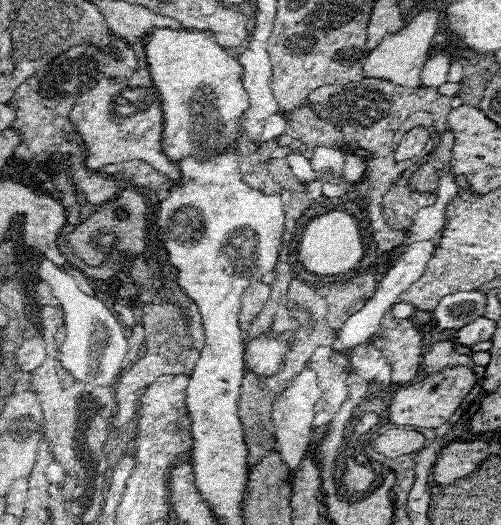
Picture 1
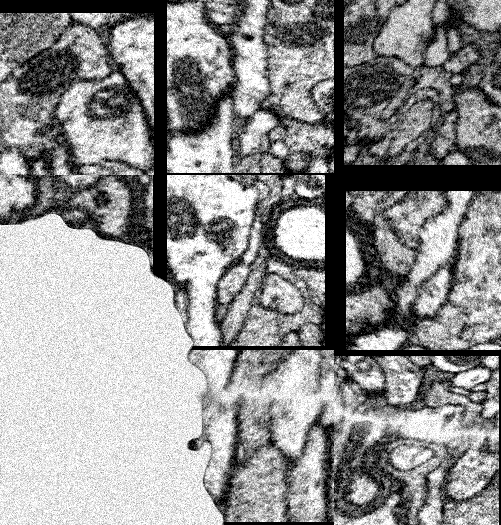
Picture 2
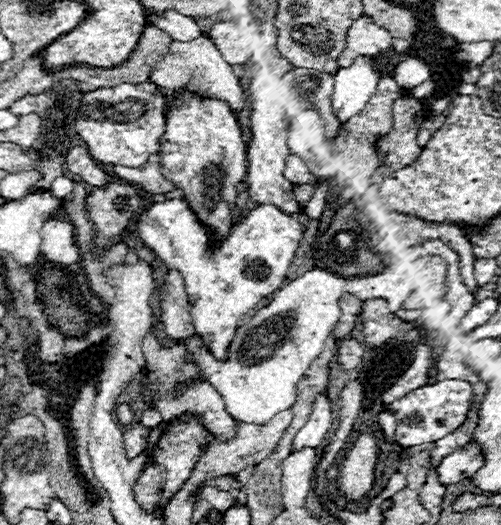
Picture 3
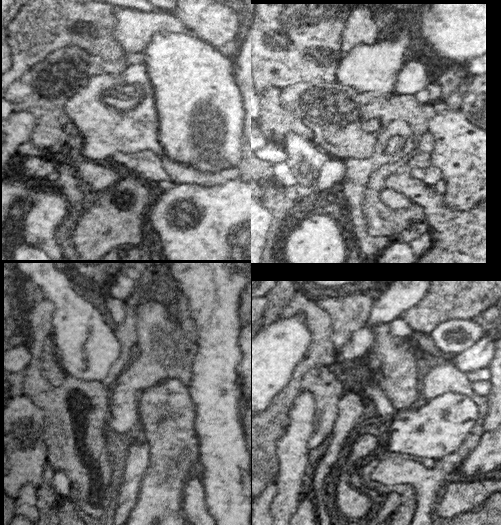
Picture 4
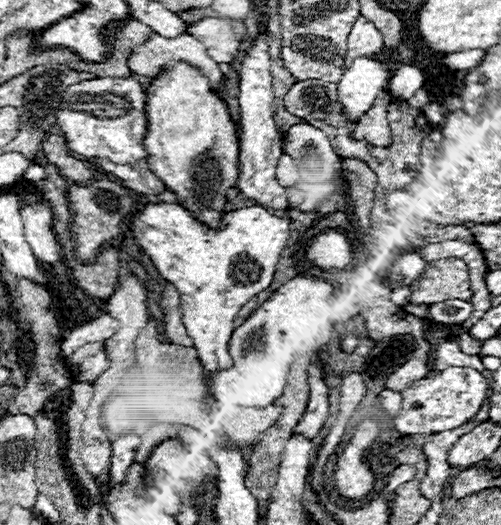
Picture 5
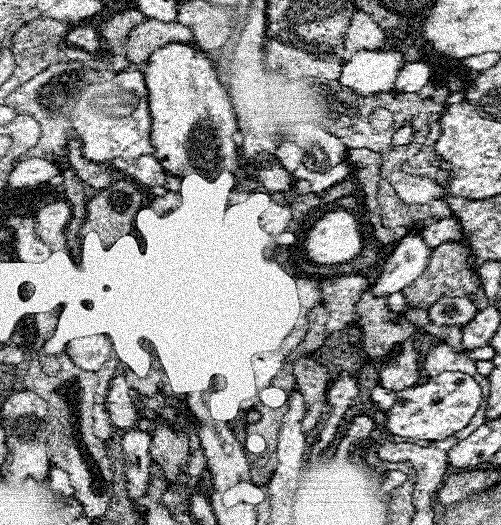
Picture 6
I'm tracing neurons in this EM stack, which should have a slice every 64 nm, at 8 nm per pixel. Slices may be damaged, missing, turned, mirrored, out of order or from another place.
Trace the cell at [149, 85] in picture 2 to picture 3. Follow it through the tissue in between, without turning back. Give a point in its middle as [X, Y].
[203, 152]

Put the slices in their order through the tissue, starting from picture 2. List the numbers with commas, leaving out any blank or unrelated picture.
2, 1, 4, 6, 5, 3

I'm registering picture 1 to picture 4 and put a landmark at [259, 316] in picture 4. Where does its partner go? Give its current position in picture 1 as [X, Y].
[262, 307]

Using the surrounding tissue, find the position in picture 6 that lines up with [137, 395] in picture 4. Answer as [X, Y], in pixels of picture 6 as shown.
[132, 394]

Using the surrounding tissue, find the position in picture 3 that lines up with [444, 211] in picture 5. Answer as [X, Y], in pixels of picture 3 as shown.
[430, 202]

